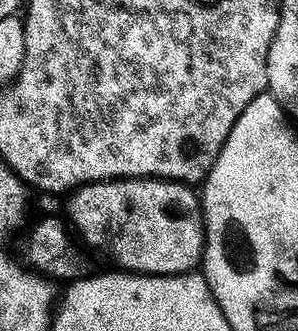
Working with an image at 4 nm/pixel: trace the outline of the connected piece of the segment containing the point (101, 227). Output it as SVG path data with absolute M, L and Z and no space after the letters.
M111 179L103 183L86 183L85 186L76 188L68 196L69 219L77 226L77 231L93 247L102 247L116 266L123 271L132 271L138 275L183 275L194 270L193 267L202 262L205 253L205 220L203 218L203 203L192 186L187 183L177 183L173 179Z

